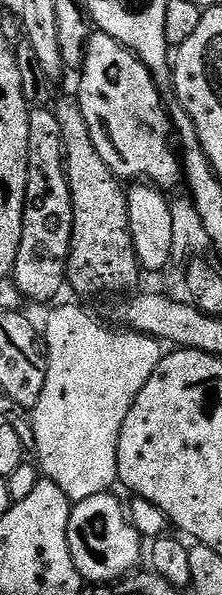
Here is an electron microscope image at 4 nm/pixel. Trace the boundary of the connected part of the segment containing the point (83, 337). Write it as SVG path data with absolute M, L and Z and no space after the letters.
M75 303L54 307L50 308L52 311L47 315L45 389L41 389L41 401L37 401L31 411L33 432L36 434L33 451L36 456L39 455L37 466L40 472L55 483L57 489L71 499L72 504L76 504L89 497L108 494L114 488L111 486L116 486L119 478L117 445L121 437L121 425L125 425L125 417L129 417L129 409L137 393L145 389L145 381L153 377L153 369L157 369L163 360L165 347L160 340L149 335L118 335L102 327L85 308Z

